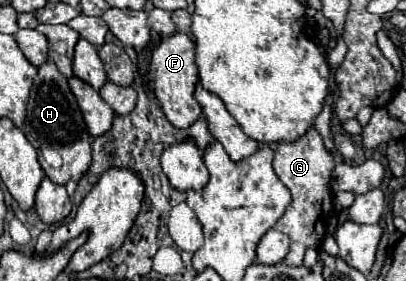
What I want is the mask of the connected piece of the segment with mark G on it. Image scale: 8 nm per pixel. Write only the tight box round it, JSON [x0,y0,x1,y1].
[273,129,333,265]

